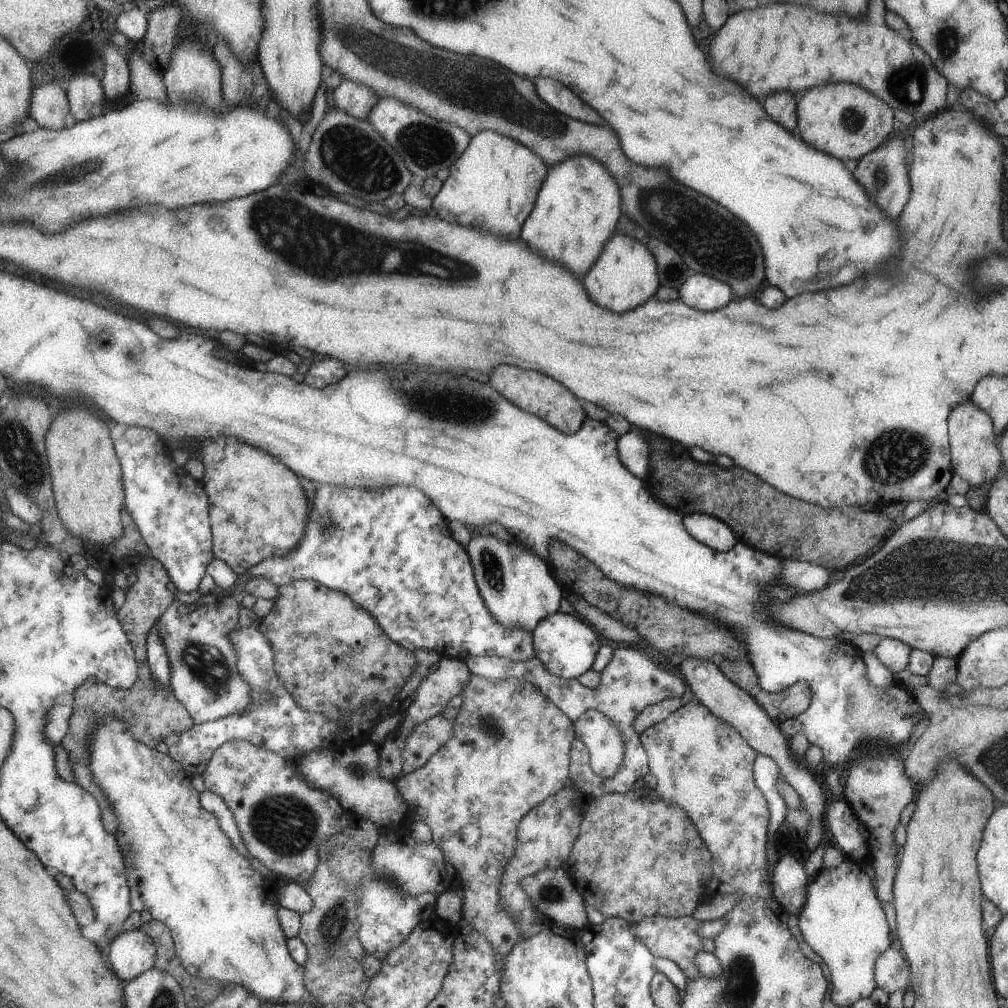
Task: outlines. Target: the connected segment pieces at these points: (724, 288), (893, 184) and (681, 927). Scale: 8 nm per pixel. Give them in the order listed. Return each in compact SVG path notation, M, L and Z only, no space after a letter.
M693 273L679 288L679 300L691 308L715 310L731 300L729 285L701 273Z
M899 135L889 137L885 140L885 144L881 144L881 148L875 148L867 155L863 155L857 163L857 168L853 170L853 176L857 176L861 180L861 184L865 184L865 188L869 188L869 192L873 192L873 196L877 196L877 200L881 200L881 208L885 208L885 212L889 212L889 216L899 216L901 208L908 202L911 184L907 170L905 170L905 146Z
M692 915L677 918L663 916L643 916L639 922L628 923L629 930L647 946L653 956L666 958L674 962L687 977L688 982L701 978L700 970L696 966L697 952L703 952L701 937L697 932L703 922L695 920Z

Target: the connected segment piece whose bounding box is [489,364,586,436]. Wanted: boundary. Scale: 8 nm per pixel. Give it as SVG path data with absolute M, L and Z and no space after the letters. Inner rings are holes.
M501 364L501 368L497 368L497 372L491 374L489 384L493 384L493 388L497 388L497 392L501 392L501 396L505 396L507 400L513 400L513 404L517 408L541 417L541 420L546 420L549 426L553 426L565 436L575 434L584 423L586 414L581 408L581 402L567 388L563 388L559 382L555 382L553 378L549 378L545 374L519 370L519 368Z

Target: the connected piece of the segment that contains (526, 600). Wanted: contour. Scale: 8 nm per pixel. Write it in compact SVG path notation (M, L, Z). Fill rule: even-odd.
M486 531L473 534L467 542L468 556L475 573L477 590L493 620L505 628L519 628L530 633L545 618L559 610L561 592L553 582L549 568L534 552L513 542L502 542Z

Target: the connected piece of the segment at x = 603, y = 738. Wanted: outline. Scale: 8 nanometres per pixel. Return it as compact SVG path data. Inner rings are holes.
M591 709L572 722L574 738L584 743L592 772L611 778L623 760L623 738L605 714Z

